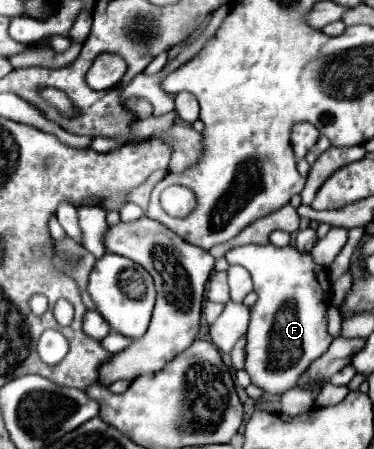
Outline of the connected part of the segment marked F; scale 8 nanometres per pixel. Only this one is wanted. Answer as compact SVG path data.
M272 244L232 248L226 254L226 260L228 264L244 266L250 272L254 292L258 294L256 304L250 308L244 370L254 386L268 394L284 394L284 390L290 390L300 374L320 358L332 342L332 336L326 330L331 292L328 270L314 264L310 254L300 254L292 246L276 248Z

